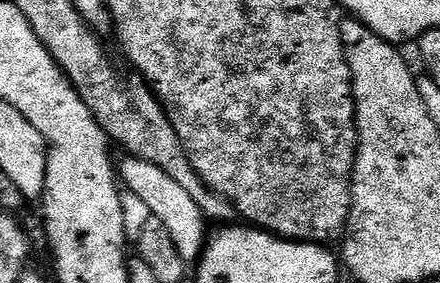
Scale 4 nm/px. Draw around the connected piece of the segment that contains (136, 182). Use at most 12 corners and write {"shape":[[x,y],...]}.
{"shape":[[125,156],[124,189],[171,232],[179,256],[196,263],[207,241],[199,204],[176,180]]}

